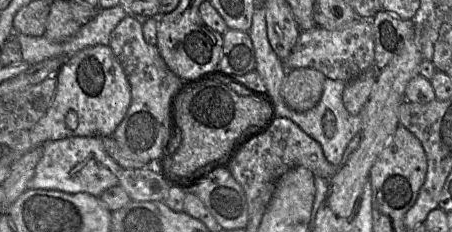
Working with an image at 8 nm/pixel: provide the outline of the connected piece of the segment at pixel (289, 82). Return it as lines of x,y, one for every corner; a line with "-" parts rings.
314,68
288,69
282,84
282,97
289,108
306,112
322,96
326,76

